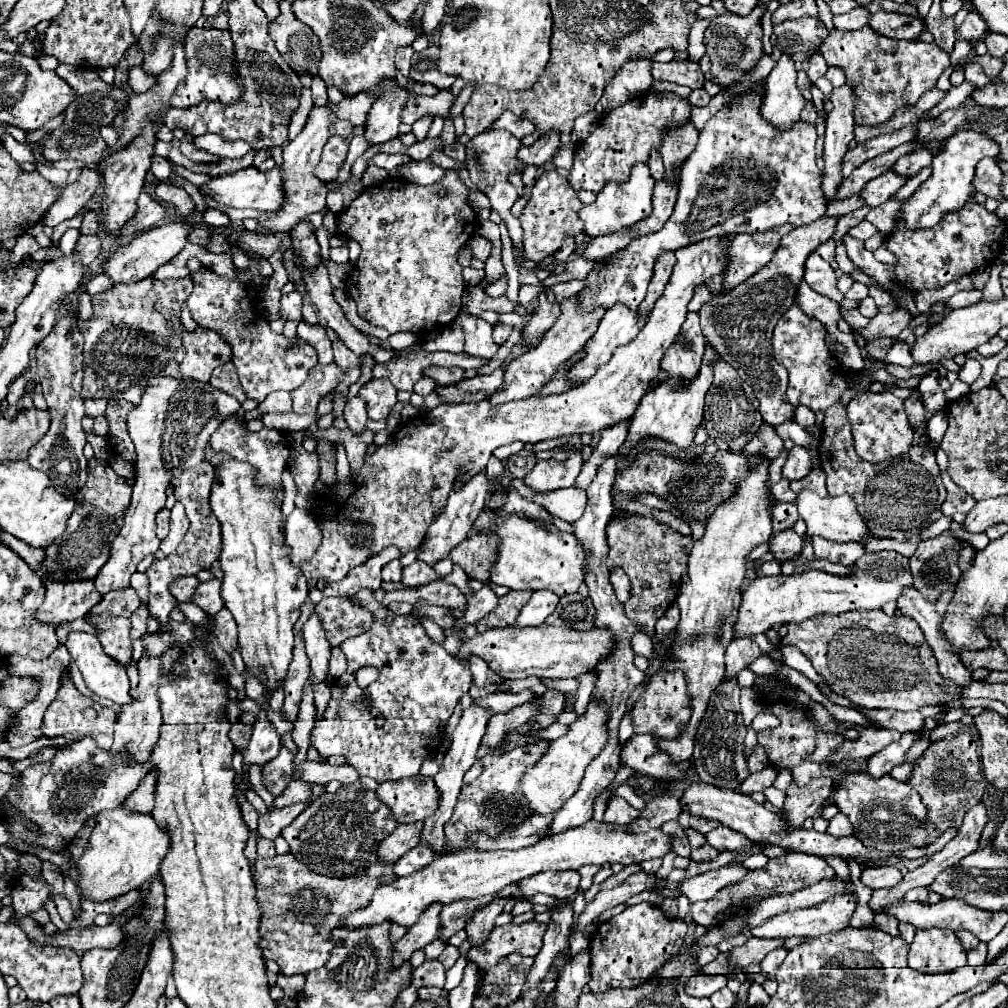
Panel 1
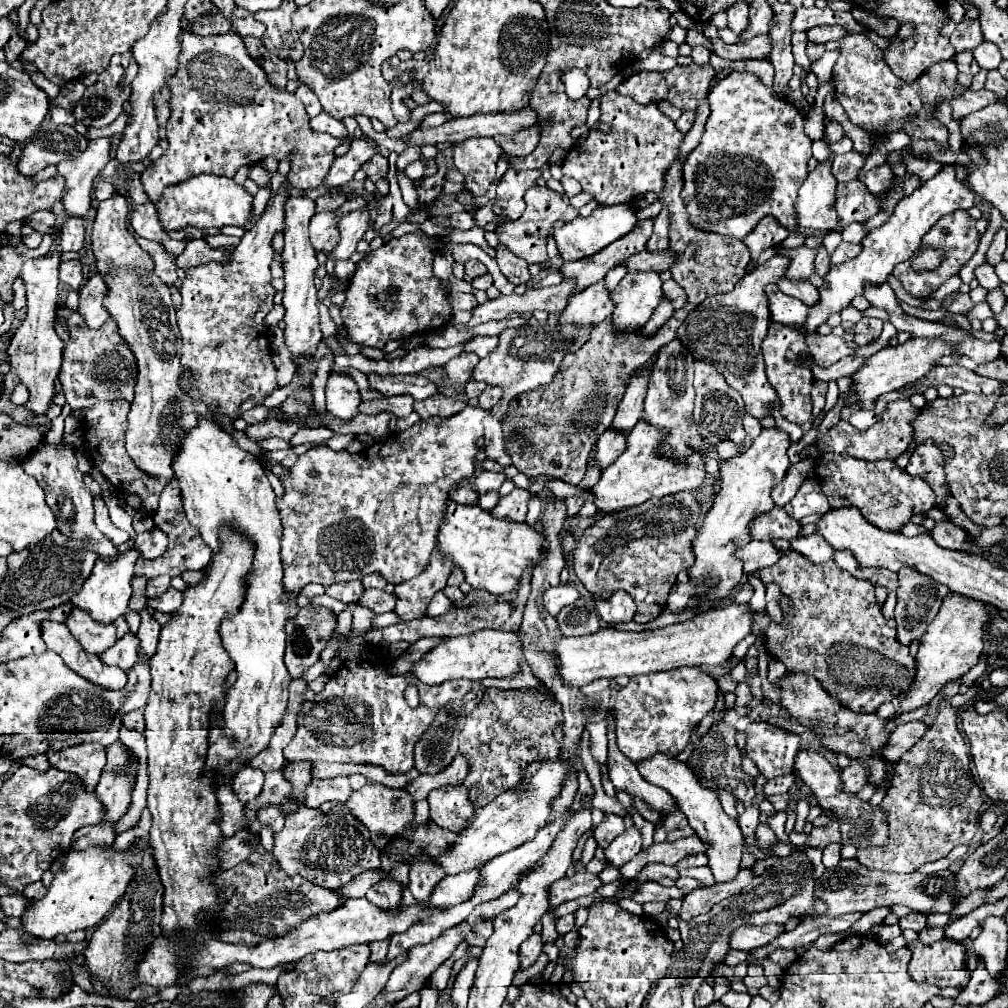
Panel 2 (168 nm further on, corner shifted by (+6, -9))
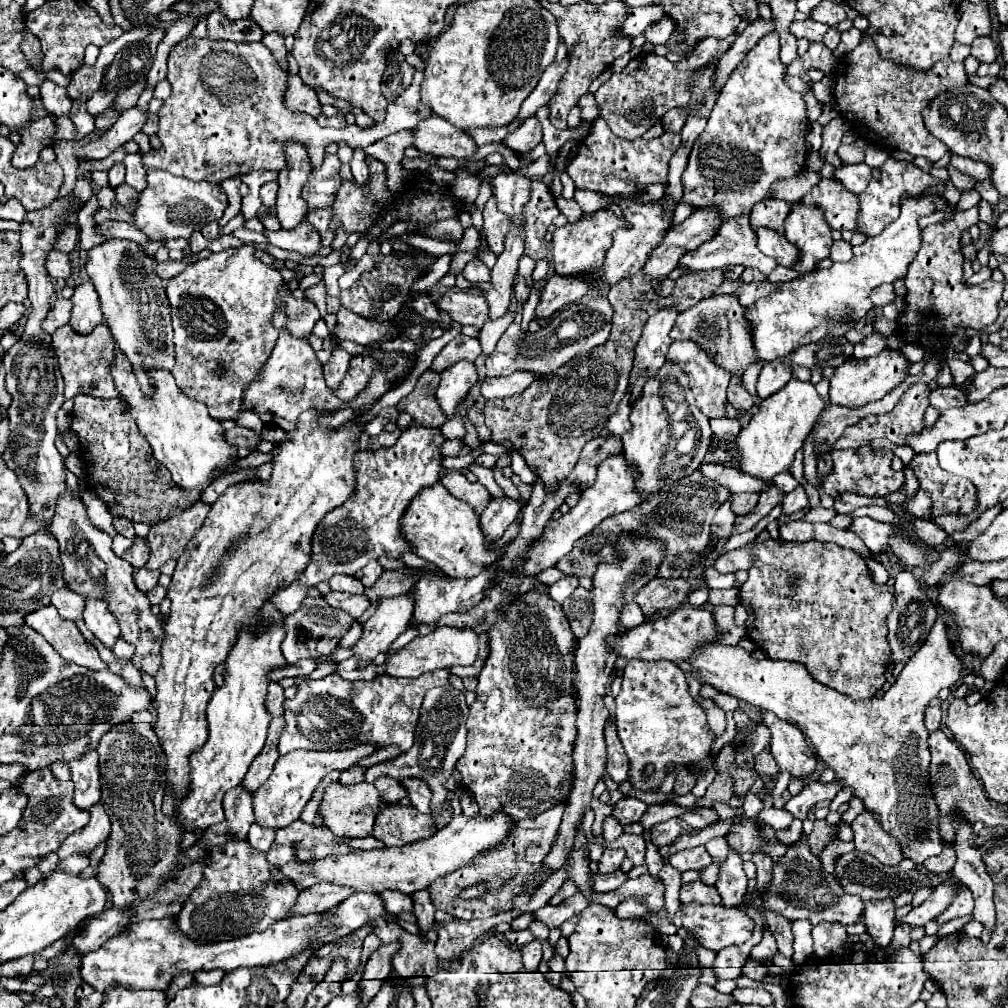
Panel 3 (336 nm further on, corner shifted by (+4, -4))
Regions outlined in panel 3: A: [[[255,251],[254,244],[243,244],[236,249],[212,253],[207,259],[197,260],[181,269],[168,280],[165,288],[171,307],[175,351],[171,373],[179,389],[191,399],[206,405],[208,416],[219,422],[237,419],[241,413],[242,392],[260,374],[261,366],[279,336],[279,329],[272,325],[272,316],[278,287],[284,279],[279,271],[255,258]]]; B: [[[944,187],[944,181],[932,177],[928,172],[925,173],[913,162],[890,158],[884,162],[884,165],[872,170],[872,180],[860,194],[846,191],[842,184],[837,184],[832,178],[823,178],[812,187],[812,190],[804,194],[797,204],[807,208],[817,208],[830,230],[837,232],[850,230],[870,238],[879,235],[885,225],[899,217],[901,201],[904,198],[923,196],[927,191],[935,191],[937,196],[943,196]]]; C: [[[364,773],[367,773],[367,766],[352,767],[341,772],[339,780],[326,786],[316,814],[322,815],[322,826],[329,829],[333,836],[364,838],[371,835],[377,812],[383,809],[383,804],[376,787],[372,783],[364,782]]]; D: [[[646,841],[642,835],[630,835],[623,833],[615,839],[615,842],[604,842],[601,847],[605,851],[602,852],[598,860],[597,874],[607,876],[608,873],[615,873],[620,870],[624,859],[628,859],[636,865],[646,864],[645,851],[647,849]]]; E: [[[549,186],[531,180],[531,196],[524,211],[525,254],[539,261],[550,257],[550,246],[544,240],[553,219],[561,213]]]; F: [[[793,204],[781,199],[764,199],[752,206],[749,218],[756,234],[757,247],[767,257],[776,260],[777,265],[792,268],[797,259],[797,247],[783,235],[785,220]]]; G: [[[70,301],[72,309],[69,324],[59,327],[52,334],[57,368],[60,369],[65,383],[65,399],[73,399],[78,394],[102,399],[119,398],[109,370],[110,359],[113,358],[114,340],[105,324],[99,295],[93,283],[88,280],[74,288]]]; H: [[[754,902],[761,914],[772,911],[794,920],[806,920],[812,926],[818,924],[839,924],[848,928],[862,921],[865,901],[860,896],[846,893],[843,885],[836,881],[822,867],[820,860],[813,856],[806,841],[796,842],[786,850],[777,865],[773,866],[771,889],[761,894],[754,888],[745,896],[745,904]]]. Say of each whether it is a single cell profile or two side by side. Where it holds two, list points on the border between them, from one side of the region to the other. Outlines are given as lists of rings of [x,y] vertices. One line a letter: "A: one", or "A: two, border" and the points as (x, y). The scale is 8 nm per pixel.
A: one
B: two, border (857, 194), (859, 207), (855, 217), (854, 230)
C: two, border (339, 779), (344, 784), (363, 782)
D: two, border (605, 850), (612, 847), (622, 847), (626, 856)
E: one
F: two, border (754, 231), (758, 227), (765, 226), (782, 234)
G: two, border (104, 322), (98, 324), (86, 335), (80, 335), (69, 324)
H: one

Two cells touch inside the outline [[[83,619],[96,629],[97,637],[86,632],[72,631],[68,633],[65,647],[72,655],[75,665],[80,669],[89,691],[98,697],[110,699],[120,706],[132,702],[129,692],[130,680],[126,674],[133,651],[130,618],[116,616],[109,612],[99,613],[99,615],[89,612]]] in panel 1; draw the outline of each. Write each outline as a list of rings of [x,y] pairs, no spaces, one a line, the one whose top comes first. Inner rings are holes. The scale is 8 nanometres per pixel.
[[[89,612],[83,619],[98,632],[97,641],[104,648],[104,653],[128,668],[133,651],[130,618],[109,612],[99,615]]]
[[[86,632],[68,633],[68,639],[66,639],[65,647],[68,653],[72,655],[73,662],[80,669],[82,677],[90,692],[96,696],[110,699],[110,701],[122,706],[132,702],[130,697],[130,680],[128,680],[127,668],[120,664],[119,661],[115,661],[108,654],[104,653],[104,648],[97,641],[95,635],[91,635]]]

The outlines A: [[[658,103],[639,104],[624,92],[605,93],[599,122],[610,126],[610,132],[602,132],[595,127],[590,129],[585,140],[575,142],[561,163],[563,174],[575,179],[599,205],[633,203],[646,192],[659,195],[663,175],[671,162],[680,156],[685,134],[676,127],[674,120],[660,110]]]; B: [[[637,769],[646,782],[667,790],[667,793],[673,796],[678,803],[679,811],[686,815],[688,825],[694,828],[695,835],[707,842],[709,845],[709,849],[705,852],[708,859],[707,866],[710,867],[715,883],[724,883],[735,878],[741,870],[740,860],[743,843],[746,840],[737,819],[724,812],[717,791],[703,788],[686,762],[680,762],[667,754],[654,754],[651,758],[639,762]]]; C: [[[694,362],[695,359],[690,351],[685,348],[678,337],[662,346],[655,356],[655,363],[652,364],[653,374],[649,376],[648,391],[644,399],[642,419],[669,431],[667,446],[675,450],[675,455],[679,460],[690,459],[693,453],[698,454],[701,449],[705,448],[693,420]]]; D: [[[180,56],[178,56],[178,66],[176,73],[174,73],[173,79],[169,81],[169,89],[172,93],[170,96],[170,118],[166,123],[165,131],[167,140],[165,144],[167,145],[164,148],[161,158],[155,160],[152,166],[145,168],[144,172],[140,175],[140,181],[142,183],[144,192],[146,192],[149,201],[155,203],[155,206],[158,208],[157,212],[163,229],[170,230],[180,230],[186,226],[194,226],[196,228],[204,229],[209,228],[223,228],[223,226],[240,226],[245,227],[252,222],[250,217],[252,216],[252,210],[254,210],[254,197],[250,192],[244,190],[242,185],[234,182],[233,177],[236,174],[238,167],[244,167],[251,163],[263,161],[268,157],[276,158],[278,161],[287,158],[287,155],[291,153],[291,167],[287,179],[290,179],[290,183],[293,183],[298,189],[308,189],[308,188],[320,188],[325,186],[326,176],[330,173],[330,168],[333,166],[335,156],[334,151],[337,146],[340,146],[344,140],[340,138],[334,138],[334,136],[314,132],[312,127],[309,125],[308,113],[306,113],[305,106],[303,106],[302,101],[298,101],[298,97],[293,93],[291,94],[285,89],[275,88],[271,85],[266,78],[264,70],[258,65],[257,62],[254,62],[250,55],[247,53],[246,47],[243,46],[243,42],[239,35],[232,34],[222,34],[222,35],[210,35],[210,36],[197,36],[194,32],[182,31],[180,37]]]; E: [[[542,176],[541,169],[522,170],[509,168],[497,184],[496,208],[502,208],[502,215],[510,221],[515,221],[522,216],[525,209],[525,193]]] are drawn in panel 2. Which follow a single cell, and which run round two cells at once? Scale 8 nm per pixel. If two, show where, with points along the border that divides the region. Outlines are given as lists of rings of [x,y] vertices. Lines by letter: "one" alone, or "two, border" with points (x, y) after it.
A: one
B: one
C: one
D: two, border (232, 178), (226, 175), (200, 173), (188, 180), (170, 185), (161, 197), (154, 202)
E: one

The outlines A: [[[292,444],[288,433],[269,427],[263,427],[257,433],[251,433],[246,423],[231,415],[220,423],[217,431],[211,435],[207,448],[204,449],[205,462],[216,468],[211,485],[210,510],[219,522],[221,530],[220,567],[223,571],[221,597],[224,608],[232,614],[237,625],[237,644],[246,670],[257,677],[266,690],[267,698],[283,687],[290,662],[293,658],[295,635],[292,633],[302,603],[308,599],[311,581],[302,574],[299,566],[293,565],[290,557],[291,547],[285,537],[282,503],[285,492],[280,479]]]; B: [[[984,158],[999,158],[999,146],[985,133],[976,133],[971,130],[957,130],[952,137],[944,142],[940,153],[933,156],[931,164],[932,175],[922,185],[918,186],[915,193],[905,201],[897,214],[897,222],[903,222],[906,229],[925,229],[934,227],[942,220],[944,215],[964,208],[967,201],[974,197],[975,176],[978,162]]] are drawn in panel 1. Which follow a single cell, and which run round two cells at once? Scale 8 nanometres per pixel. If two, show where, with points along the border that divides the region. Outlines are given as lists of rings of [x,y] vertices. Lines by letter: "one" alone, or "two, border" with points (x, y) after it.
A: two, border (209, 443), (215, 450), (248, 462), (256, 470), (256, 481), (272, 486), (282, 499)
B: one

